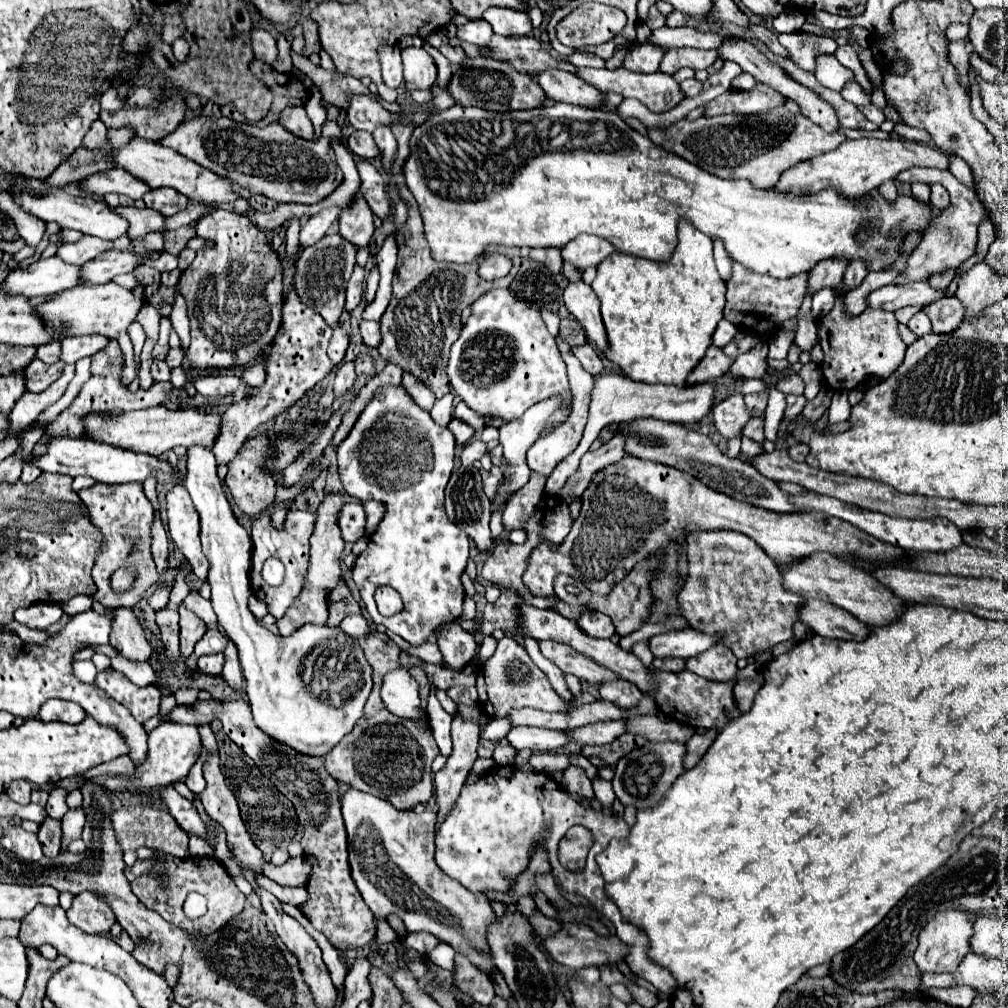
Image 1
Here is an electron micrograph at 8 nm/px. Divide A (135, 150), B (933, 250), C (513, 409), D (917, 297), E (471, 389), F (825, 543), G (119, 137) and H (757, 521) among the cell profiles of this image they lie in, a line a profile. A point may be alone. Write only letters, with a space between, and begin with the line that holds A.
A
B
C E
D
F H
G

